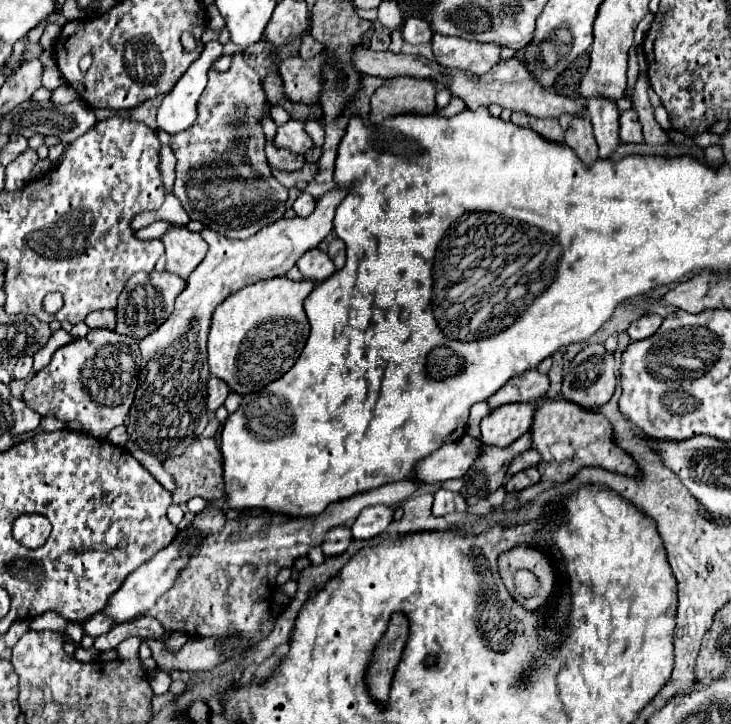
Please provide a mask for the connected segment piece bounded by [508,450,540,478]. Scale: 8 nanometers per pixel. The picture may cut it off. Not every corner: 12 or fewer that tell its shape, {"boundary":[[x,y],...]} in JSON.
{"boundary":[[534,450],[520,454],[508,468],[508,478],[516,472],[540,464]]}

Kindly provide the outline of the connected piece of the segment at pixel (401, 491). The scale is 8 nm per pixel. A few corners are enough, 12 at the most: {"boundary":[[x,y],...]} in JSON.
{"boundary":[[400,480],[304,520],[228,520],[204,536],[148,610],[168,632],[254,646],[274,630],[276,574],[368,506],[416,492]]}

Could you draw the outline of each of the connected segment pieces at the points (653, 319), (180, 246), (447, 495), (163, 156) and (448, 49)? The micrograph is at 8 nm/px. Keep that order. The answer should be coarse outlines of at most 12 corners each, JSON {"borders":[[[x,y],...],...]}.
{"borders":[[[646,314],[630,324],[628,336],[644,340],[660,328],[662,318]],[[170,224],[166,270],[188,278],[208,252],[198,232]],[[440,488],[434,496],[432,514],[466,512],[460,492]],[[168,144],[160,148],[160,174],[166,194],[174,184],[176,158]],[[444,34],[432,36],[442,68],[484,74],[502,46]]]}

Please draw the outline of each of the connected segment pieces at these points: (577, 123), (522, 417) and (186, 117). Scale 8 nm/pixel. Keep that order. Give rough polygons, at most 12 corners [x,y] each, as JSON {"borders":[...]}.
{"borders":[[[588,118],[570,122],[564,144],[592,166],[598,146]],[[508,404],[480,424],[484,444],[504,448],[532,426],[536,404]],[[212,40],[158,106],[158,130],[182,132],[196,120],[206,72],[222,54]]]}

